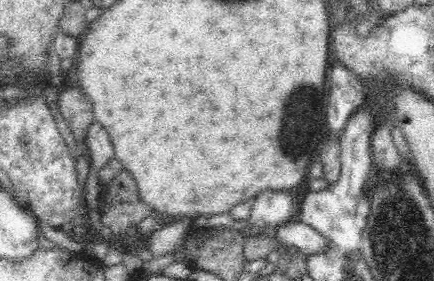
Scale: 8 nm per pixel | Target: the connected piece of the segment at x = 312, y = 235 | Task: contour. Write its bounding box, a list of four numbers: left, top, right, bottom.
[276,221,328,256]

